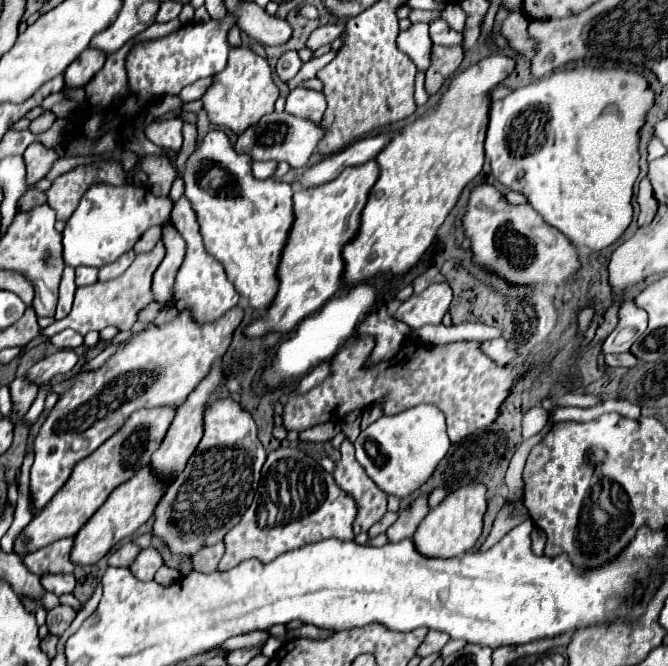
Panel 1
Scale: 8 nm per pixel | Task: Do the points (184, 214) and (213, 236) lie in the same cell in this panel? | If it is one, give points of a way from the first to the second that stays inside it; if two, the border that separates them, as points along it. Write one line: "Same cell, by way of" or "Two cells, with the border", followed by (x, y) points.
Two cells, with the border (184, 196), (191, 201), (192, 207), (197, 213), (200, 233), (202, 234), (206, 251), (224, 266), (228, 279), (235, 287)

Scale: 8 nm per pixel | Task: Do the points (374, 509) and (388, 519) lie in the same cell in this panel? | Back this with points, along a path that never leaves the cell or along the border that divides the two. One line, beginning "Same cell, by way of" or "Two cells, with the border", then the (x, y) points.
Two cells, with the border (367, 532), (376, 523), (378, 523), (378, 521), (380, 521), (380, 519), (382, 519), (382, 517), (384, 517), (384, 515), (387, 512)

